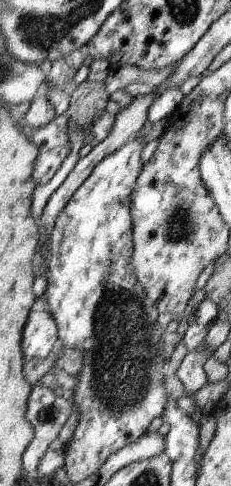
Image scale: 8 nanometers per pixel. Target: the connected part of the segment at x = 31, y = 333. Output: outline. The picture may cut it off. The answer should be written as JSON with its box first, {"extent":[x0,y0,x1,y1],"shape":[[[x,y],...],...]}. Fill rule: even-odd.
{"extent":[25,311,60,360],"shape":[[[33,311],[31,320],[27,324],[27,336],[25,336],[25,348],[29,356],[27,360],[49,358],[51,352],[55,351],[60,344],[60,328],[57,319],[51,312]]]}

